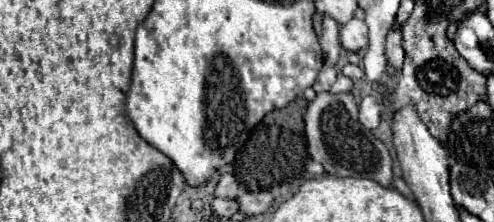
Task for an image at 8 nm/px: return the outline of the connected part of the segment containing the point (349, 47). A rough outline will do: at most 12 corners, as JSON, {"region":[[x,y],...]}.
{"region":[[360,19],[340,27],[346,51],[368,47],[368,27]]}

